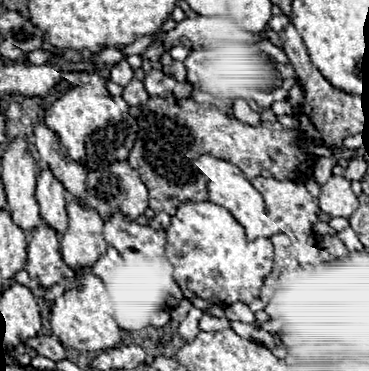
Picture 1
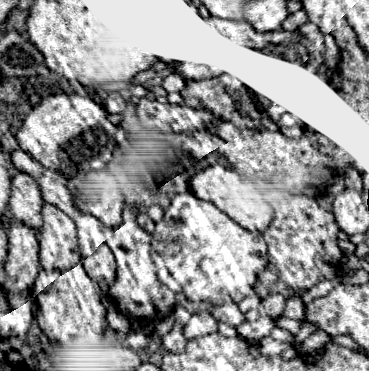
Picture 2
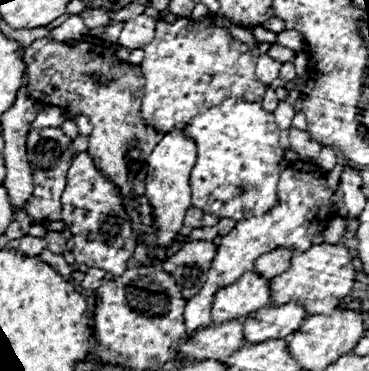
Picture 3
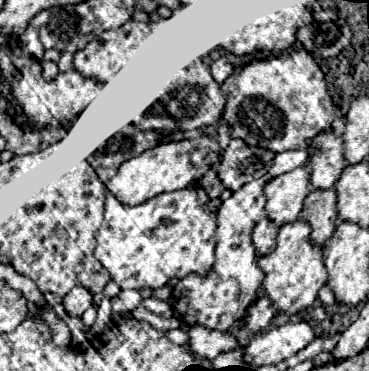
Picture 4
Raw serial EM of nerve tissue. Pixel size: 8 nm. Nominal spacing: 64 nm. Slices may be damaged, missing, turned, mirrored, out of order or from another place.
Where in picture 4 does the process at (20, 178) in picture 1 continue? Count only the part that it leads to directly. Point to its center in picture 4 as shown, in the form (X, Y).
(359, 136)

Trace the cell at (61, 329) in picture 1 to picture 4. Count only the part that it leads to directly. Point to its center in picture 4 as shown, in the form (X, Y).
(293, 272)

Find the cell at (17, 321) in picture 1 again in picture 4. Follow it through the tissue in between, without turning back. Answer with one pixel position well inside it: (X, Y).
(345, 256)

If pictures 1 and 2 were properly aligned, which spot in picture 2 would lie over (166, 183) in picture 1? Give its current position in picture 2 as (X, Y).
(140, 196)

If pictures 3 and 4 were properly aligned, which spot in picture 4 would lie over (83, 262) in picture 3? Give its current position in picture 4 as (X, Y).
(204, 65)

